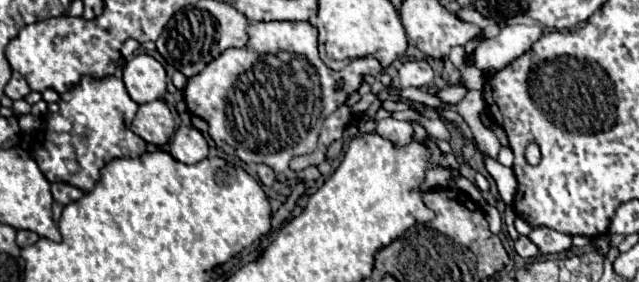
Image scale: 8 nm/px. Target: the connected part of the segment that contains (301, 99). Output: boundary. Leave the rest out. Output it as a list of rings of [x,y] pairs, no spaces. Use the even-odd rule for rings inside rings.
[[[258,21],[248,25],[250,41],[242,49],[226,49],[218,59],[206,65],[202,73],[188,79],[184,89],[184,99],[188,111],[208,123],[208,135],[214,139],[216,147],[224,153],[242,159],[244,163],[266,163],[274,169],[278,181],[288,181],[294,177],[308,177],[308,169],[296,173],[290,169],[290,161],[298,155],[308,155],[316,149],[318,133],[322,121],[334,113],[358,87],[362,85],[362,75],[380,75],[382,67],[374,57],[354,59],[350,63],[350,73],[342,73],[344,87],[334,91],[334,83],[340,73],[328,69],[318,55],[318,31],[312,23],[290,23],[290,21]]]

